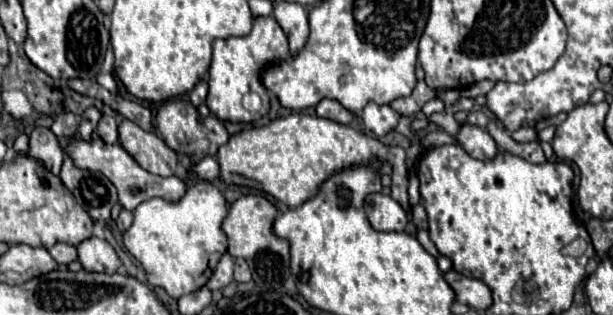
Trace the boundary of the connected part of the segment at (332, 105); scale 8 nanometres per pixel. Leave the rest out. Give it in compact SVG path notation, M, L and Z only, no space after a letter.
M322 99L318 105L316 105L316 113L318 117L326 117L326 119L332 119L332 121L338 121L338 123L352 123L352 113L348 109L344 109L338 101L334 99Z

